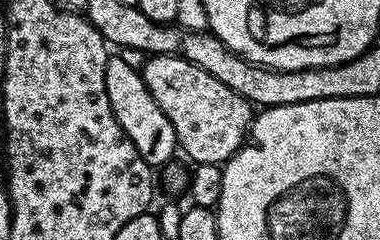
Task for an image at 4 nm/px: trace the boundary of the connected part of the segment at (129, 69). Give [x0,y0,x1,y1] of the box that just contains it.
[105,55,177,166]

